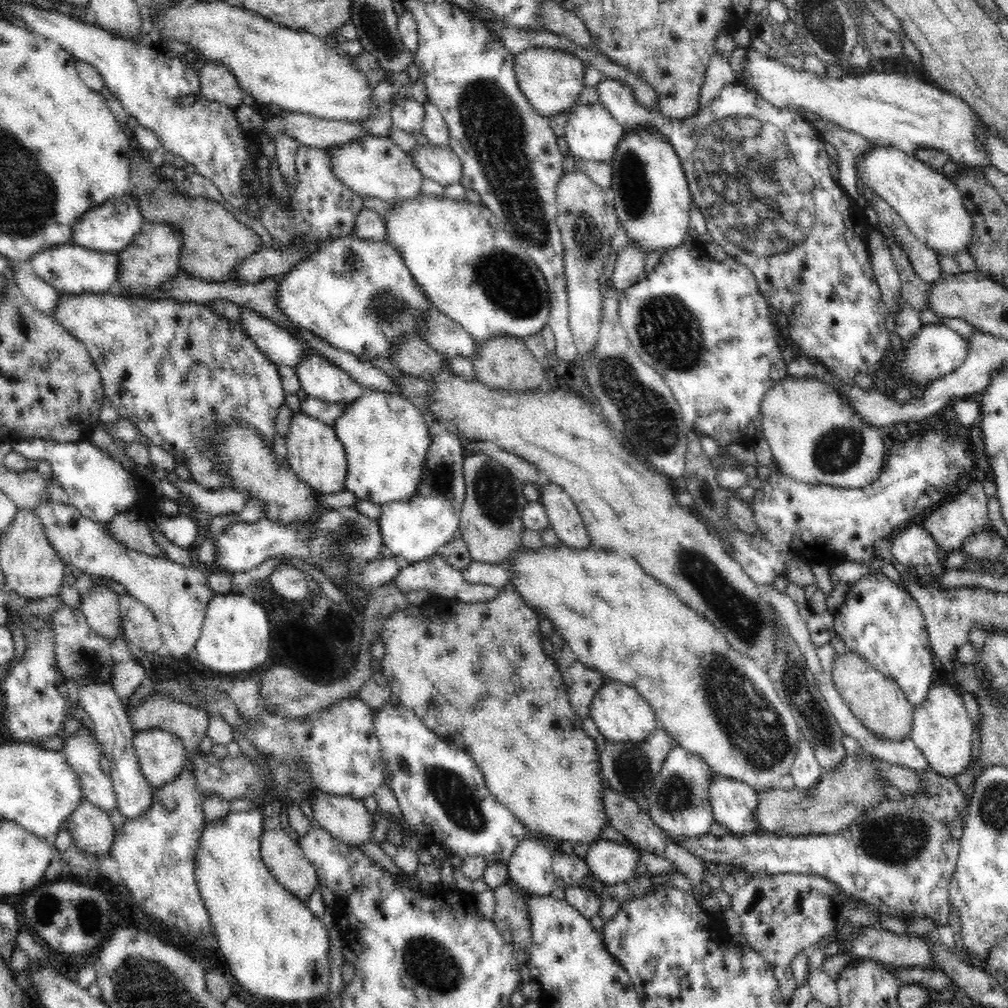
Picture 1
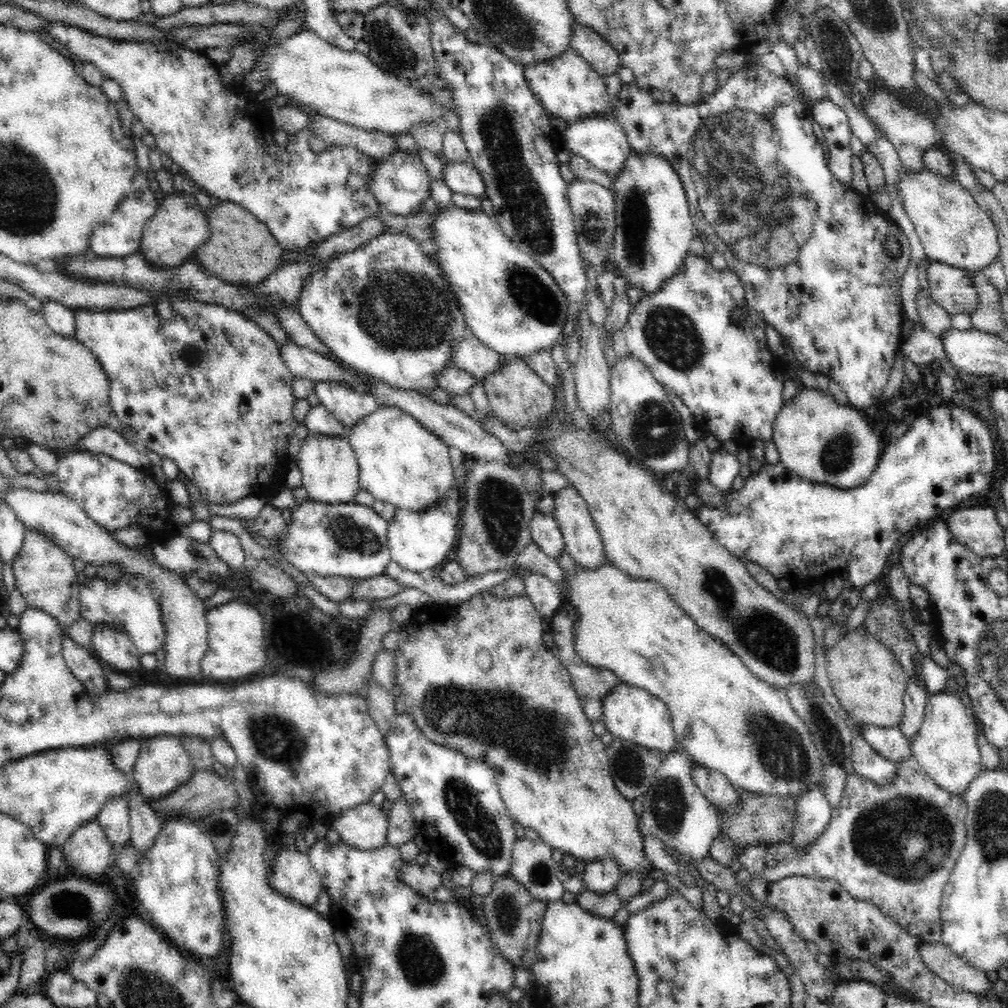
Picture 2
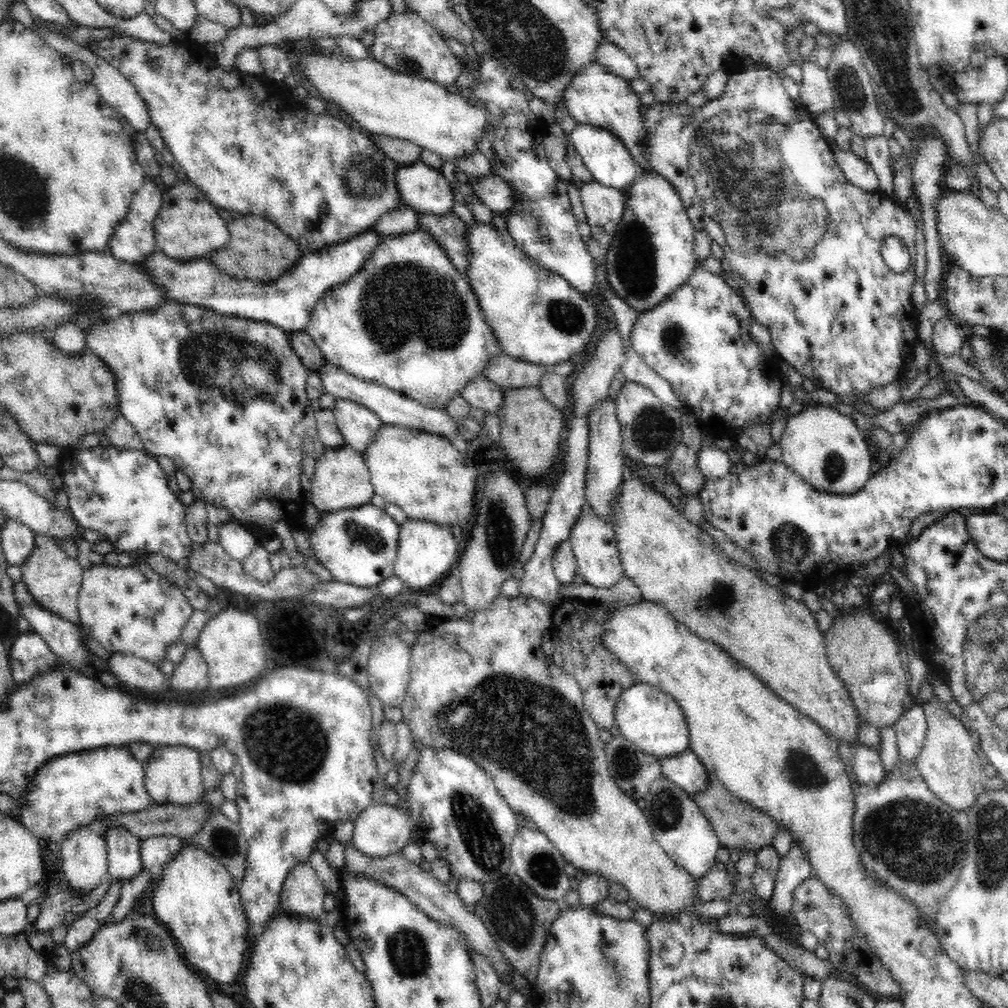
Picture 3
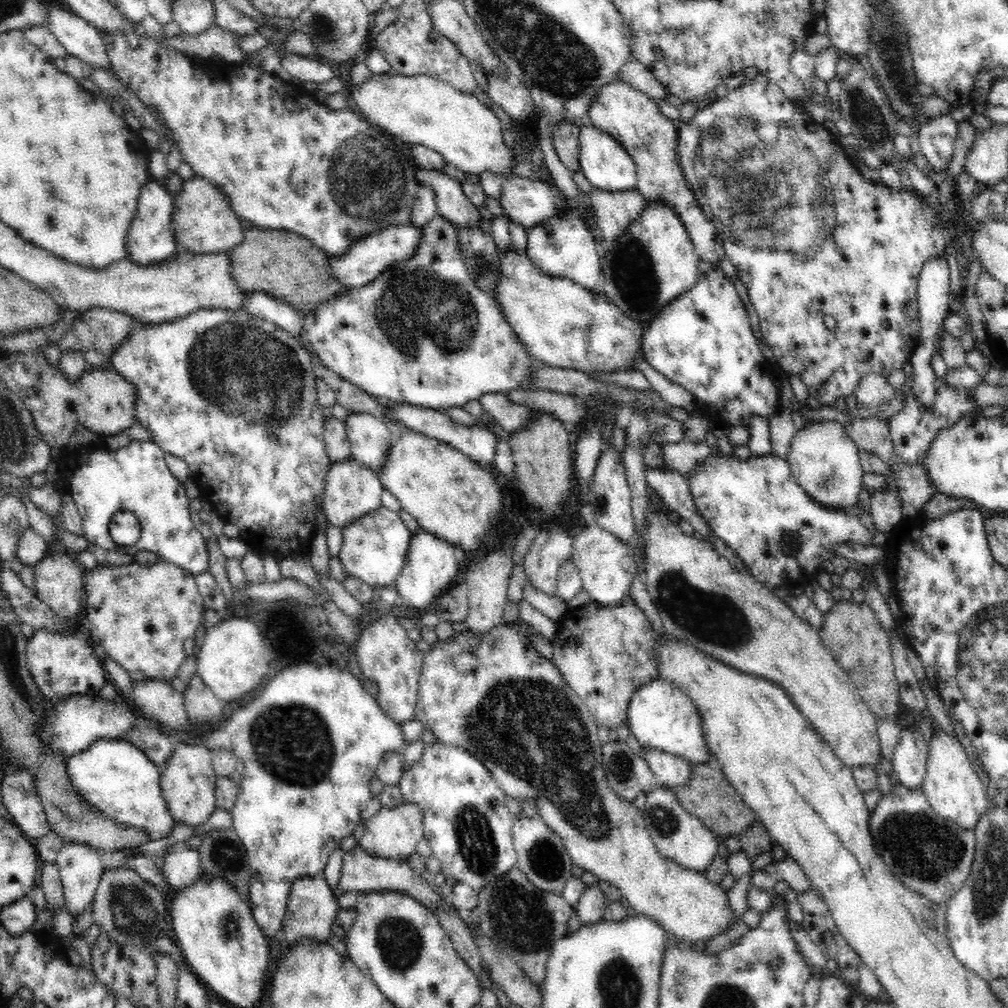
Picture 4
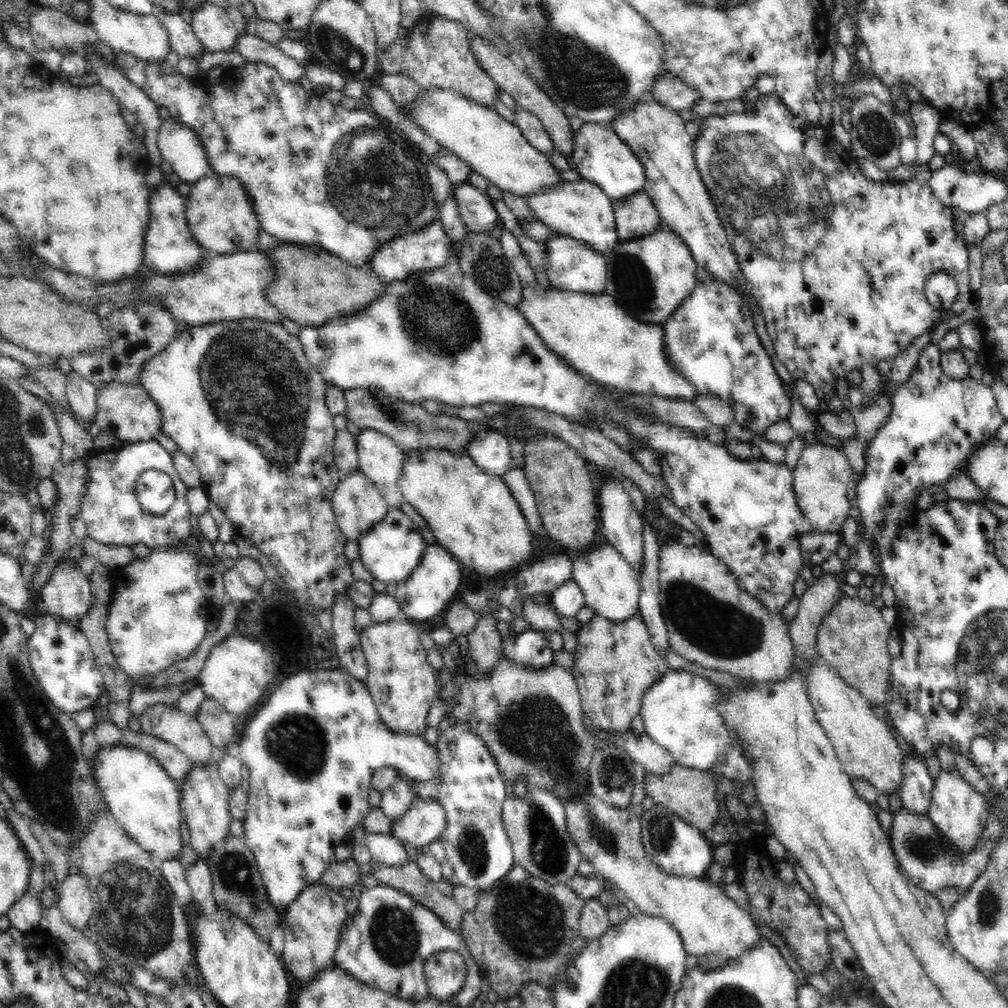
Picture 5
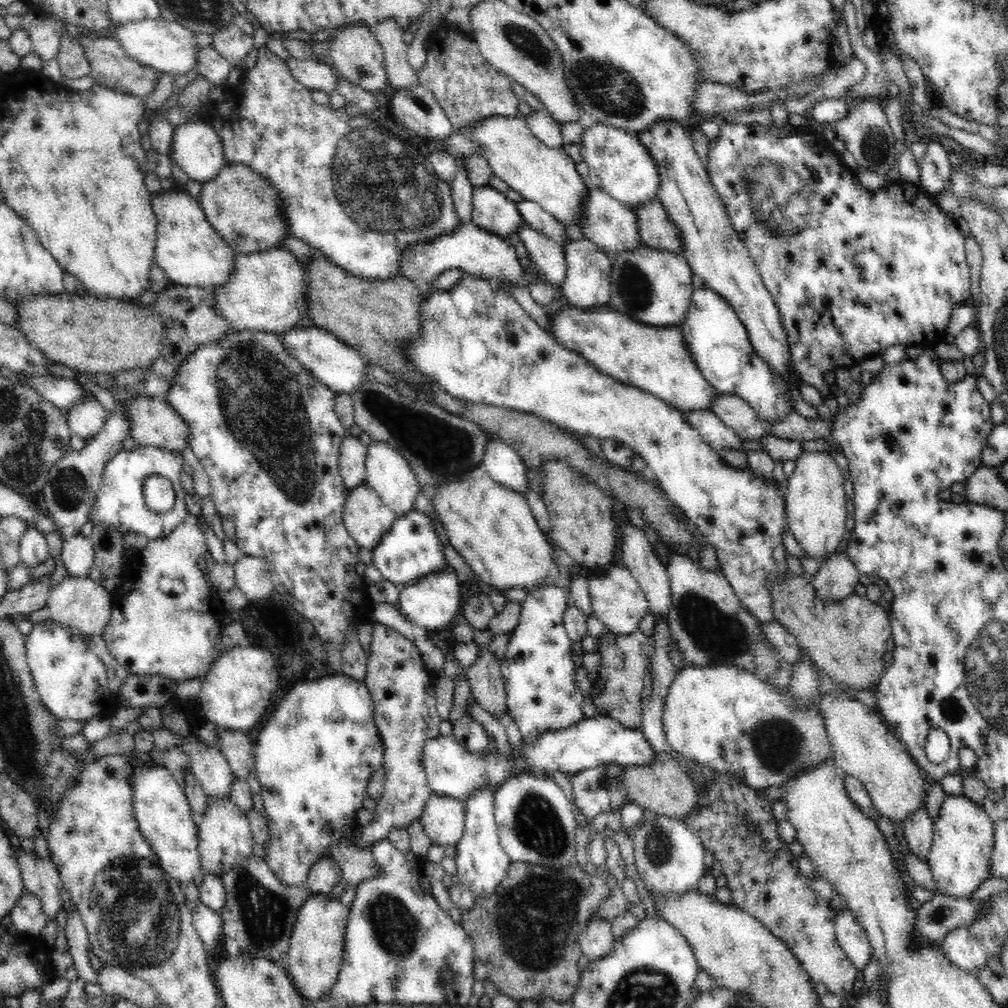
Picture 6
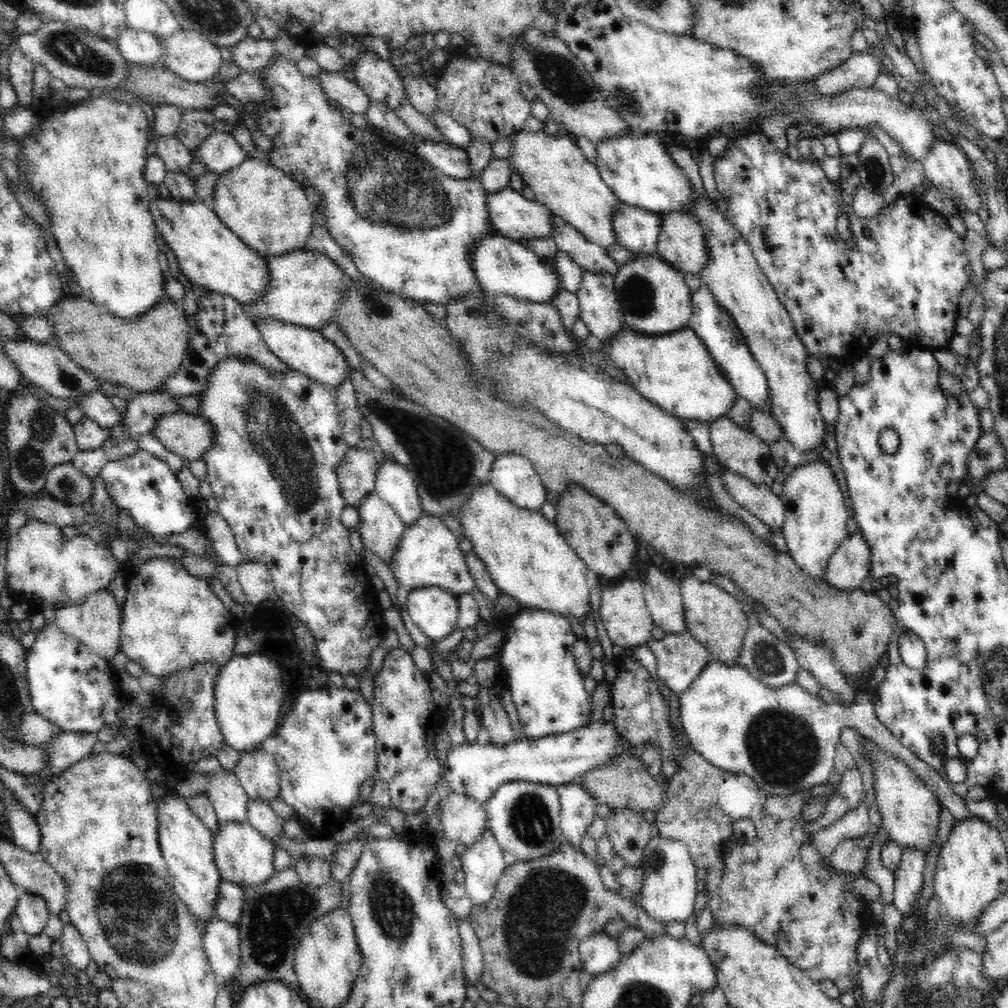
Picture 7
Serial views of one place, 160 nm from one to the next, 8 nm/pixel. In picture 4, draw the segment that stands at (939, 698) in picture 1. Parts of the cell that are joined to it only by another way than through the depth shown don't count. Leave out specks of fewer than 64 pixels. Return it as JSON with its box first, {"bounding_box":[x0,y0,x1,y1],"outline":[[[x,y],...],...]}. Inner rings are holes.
{"bounding_box":[920,724,988,830],"outline":[[[939,724],[932,733],[931,739],[927,742],[929,758],[920,790],[924,791],[938,816],[950,819],[955,826],[974,830],[978,820],[988,809],[987,787],[980,779],[977,767],[968,760],[968,754],[956,735],[946,733]]]}

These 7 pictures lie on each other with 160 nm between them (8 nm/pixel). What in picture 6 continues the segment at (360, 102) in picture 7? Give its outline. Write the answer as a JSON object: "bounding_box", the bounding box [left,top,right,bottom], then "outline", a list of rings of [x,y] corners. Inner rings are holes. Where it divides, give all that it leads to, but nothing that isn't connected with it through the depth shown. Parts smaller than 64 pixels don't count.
{"bounding_box":[282,57,340,95],"outline":[[[294,57],[282,59],[292,69],[293,76],[298,82],[308,89],[326,92],[328,95],[336,92],[336,86],[340,83],[338,83],[338,74],[332,66],[312,59],[304,60]]]}

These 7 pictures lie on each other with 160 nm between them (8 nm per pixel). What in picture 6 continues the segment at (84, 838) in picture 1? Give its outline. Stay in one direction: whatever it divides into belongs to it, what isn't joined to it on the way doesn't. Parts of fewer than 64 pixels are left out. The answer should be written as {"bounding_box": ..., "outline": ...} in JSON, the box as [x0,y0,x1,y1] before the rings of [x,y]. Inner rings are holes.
{"bounding_box":[65,907,99,983],"outline":[[[74,907],[70,908],[70,912],[65,914],[68,915],[66,937],[68,939],[68,947],[70,947],[70,951],[67,954],[72,960],[72,966],[78,970],[79,979],[83,980],[84,983],[96,983],[99,974],[92,968],[88,956],[91,943],[87,928],[83,925],[83,920]]]}

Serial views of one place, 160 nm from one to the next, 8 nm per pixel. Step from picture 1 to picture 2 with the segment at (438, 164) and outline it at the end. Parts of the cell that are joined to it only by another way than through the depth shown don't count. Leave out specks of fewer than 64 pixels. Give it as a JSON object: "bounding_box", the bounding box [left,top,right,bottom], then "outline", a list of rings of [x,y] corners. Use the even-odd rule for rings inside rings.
{"bounding_box":[442,160,485,198],"outline":[[[448,160],[442,174],[444,174],[443,181],[452,192],[468,193],[478,198],[485,195],[481,174],[472,165]]]}

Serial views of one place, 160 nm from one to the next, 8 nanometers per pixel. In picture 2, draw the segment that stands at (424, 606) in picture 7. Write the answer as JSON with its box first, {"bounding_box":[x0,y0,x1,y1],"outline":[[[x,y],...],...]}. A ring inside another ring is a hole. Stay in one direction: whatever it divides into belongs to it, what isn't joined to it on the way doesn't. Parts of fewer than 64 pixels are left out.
{"bounding_box":[387,498,460,572],"outline":[[[460,498],[445,500],[440,507],[428,511],[408,511],[397,508],[394,518],[389,521],[387,539],[391,560],[403,569],[420,572],[424,568],[436,568],[446,564],[456,551],[459,538],[458,520],[460,520]]]}

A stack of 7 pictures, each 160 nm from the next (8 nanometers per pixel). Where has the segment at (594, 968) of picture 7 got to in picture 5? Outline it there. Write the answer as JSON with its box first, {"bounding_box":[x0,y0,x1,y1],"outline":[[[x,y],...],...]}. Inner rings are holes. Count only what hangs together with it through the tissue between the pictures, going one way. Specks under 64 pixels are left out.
{"bounding_box":[579,897,611,943],"outline":[[[591,897],[586,902],[581,910],[579,935],[586,943],[594,943],[601,939],[611,926],[608,921],[608,908],[596,897]]]}

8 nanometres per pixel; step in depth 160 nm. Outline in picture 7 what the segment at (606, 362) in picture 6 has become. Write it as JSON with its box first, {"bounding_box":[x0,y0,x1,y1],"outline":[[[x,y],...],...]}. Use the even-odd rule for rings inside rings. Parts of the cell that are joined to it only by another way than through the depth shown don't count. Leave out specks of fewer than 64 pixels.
{"bounding_box":[601,326,738,424],"outline":[[[624,326],[622,332],[616,336],[616,340],[604,342],[601,352],[609,357],[609,364],[617,365],[625,376],[633,383],[634,390],[650,402],[657,404],[662,410],[682,419],[700,421],[704,424],[716,423],[716,420],[728,416],[733,402],[738,397],[736,388],[733,387],[728,377],[722,373],[713,360],[712,353],[705,347],[701,337],[693,329],[684,327],[680,331],[666,335],[654,335],[652,337],[635,334],[634,330]]]}

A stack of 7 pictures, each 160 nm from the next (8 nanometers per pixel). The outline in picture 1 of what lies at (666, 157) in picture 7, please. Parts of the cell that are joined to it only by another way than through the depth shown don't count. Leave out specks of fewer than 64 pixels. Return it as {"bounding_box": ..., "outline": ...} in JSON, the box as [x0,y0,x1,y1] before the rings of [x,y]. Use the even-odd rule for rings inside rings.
{"bounding_box":[565,103,625,163],"outline":[[[601,103],[595,105],[578,105],[568,112],[565,125],[565,140],[568,154],[576,159],[588,160],[595,163],[608,163],[613,158],[617,144],[624,138],[625,128],[610,114]]]}

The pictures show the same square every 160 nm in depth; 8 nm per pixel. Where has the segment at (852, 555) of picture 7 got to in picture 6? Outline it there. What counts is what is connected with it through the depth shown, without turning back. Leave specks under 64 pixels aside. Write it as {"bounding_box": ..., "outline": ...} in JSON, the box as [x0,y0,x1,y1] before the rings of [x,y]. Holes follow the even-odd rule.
{"bounding_box":[812,552,859,601],"outline":[[[845,552],[834,553],[828,560],[822,561],[812,584],[818,597],[828,601],[842,600],[855,592],[854,586],[859,583],[859,574],[858,567]]]}

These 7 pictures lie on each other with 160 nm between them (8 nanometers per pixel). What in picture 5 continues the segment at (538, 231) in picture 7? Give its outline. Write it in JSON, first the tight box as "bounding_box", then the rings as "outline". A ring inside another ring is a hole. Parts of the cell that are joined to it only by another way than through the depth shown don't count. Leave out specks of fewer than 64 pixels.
{"bounding_box":[448,182,500,234],"outline":[[[467,182],[452,185],[451,190],[452,189],[454,189],[454,194],[448,195],[454,195],[454,197],[456,197],[456,201],[458,201],[458,205],[460,205],[462,223],[466,225],[466,229],[469,231],[470,234],[473,234],[474,232],[490,233],[490,231],[493,230],[496,226],[500,226],[499,214],[496,212],[496,210],[494,210],[494,205],[492,204],[492,201],[490,200],[490,197],[486,190],[476,188],[474,185],[468,184]]]}

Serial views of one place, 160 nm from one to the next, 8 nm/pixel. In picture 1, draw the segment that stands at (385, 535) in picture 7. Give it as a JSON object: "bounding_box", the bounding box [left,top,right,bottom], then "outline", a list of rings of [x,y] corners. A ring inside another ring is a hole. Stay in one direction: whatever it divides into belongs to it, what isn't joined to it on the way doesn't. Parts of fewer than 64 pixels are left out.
{"bounding_box":[288,410,349,494],"outline":[[[301,410],[291,414],[288,419],[288,465],[308,487],[314,488],[319,494],[334,494],[346,490],[345,478],[349,475],[346,469],[346,450],[332,427],[327,427],[318,419],[312,419]]]}

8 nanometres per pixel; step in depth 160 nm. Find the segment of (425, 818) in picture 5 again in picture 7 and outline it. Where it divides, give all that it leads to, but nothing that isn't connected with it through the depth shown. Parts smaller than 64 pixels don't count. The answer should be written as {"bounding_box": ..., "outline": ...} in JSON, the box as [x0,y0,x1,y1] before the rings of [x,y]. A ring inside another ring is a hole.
{"bounding_box":[437,793,488,847],"outline":[[[450,793],[437,804],[437,811],[446,840],[469,847],[484,838],[488,827],[484,804],[463,794]]]}

